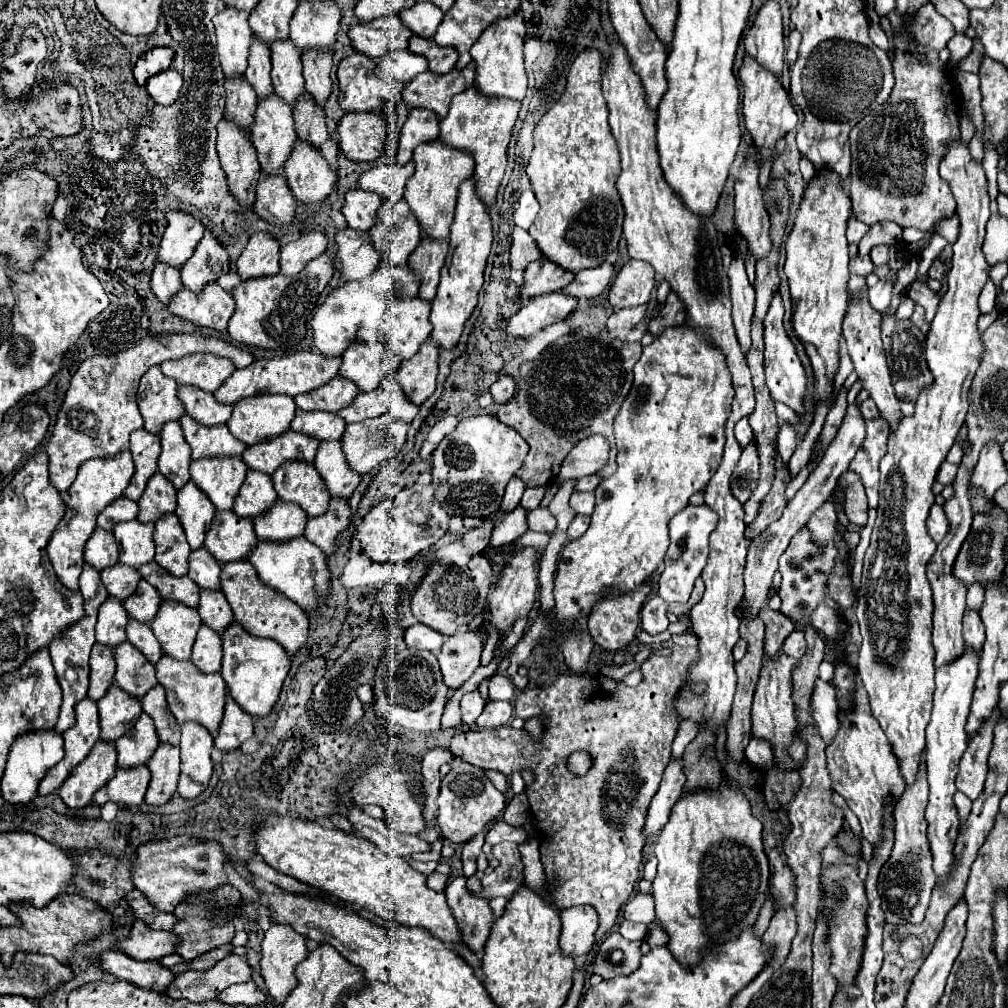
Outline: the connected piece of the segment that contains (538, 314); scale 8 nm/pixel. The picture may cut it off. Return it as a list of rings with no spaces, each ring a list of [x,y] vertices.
[[[566,293],[538,295],[508,321],[506,329],[514,337],[530,337],[552,323],[564,321],[576,307],[578,299]]]

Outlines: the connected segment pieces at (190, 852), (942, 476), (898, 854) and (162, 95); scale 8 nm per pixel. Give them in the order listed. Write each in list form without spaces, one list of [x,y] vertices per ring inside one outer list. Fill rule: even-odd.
[[[178,835],[166,841],[146,843],[138,847],[136,855],[138,855],[134,863],[136,889],[130,891],[130,895],[126,897],[130,907],[134,909],[134,915],[138,919],[144,919],[154,929],[170,931],[170,927],[174,927],[178,919],[174,913],[166,913],[166,911],[174,911],[174,907],[186,901],[188,895],[194,895],[198,891],[214,891],[216,887],[226,883],[226,873],[222,865],[230,859],[218,841],[198,841],[190,835]]]
[[[942,463],[942,467],[940,467],[940,471],[938,471],[938,477],[936,477],[936,481],[940,481],[942,485],[950,485],[952,483],[952,479],[954,479],[954,475],[956,475],[956,465],[950,465],[950,463]]]
[[[922,753],[922,761],[920,761],[920,767],[918,767],[914,783],[906,785],[902,797],[896,801],[896,807],[894,807],[896,841],[894,841],[890,859],[886,861],[886,865],[882,867],[880,877],[878,877],[878,891],[882,895],[882,911],[886,915],[886,921],[894,923],[894,925],[922,923],[924,913],[926,913],[928,903],[930,903],[932,887],[936,885],[936,873],[932,869],[932,851],[930,851],[930,843],[928,843],[928,821],[924,817],[926,805],[928,805],[928,781],[926,781],[926,761],[924,761],[924,753]]]
[[[166,69],[146,81],[146,91],[148,95],[160,103],[160,105],[170,105],[178,99],[178,93],[182,89],[182,75],[176,69]]]

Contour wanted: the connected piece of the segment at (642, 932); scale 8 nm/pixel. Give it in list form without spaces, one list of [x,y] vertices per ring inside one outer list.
[[[622,921],[620,925],[620,935],[626,937],[628,941],[644,941],[648,937],[648,927],[644,923],[632,923],[632,921]]]

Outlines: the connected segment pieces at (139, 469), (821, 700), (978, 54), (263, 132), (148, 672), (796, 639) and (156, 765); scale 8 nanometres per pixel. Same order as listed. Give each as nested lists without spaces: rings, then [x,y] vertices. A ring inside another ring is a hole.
[[[144,429],[134,431],[130,435],[130,451],[136,465],[136,473],[134,473],[134,479],[130,481],[130,487],[126,487],[126,497],[138,503],[138,499],[146,489],[148,479],[158,471],[156,461],[160,455],[160,437],[150,435]]]
[[[816,679],[810,707],[812,707],[812,715],[814,715],[814,721],[818,725],[818,731],[820,731],[822,739],[826,743],[830,743],[828,739],[838,729],[838,717],[836,717],[838,703],[836,703],[834,687],[830,687],[828,683],[824,683],[822,679]]]
[[[974,41],[974,49],[972,49],[972,53],[970,53],[966,59],[962,59],[958,67],[960,67],[960,69],[964,69],[964,71],[978,73],[980,63],[982,63],[982,57],[984,57],[984,49],[982,49],[980,41]]]
[[[270,95],[270,99],[266,99],[266,103],[258,103],[254,117],[256,117],[256,121],[254,121],[252,139],[254,139],[254,147],[258,151],[260,171],[268,173],[268,175],[284,175],[284,163],[292,155],[294,141],[298,139],[294,133],[294,121],[292,121],[290,107],[286,107],[286,103],[282,103],[282,99],[278,99],[276,95]]]
[[[128,641],[114,649],[114,657],[116,657],[114,681],[128,695],[142,699],[152,687],[158,685],[154,677],[154,665],[148,663],[146,657],[142,657],[140,651],[132,647]]]
[[[794,631],[792,635],[788,635],[784,647],[782,647],[782,653],[794,657],[794,659],[802,659],[806,655],[806,639],[804,639],[804,633],[802,631]]]
[[[160,743],[148,763],[148,769],[152,773],[152,779],[146,791],[146,803],[152,807],[166,805],[176,793],[176,785],[180,777],[178,747],[166,747],[166,743]]]

